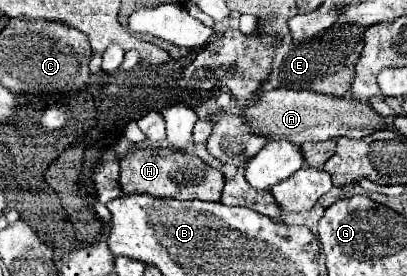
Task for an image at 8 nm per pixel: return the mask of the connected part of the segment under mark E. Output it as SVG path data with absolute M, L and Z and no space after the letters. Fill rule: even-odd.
M335 24L329 30L301 42L293 42L291 32L283 36L283 44L279 44L279 52L275 56L273 74L269 78L273 88L307 88L317 90L329 96L345 96L349 92L351 80L355 78L355 64L361 58L361 50L365 46L365 28L347 24Z

